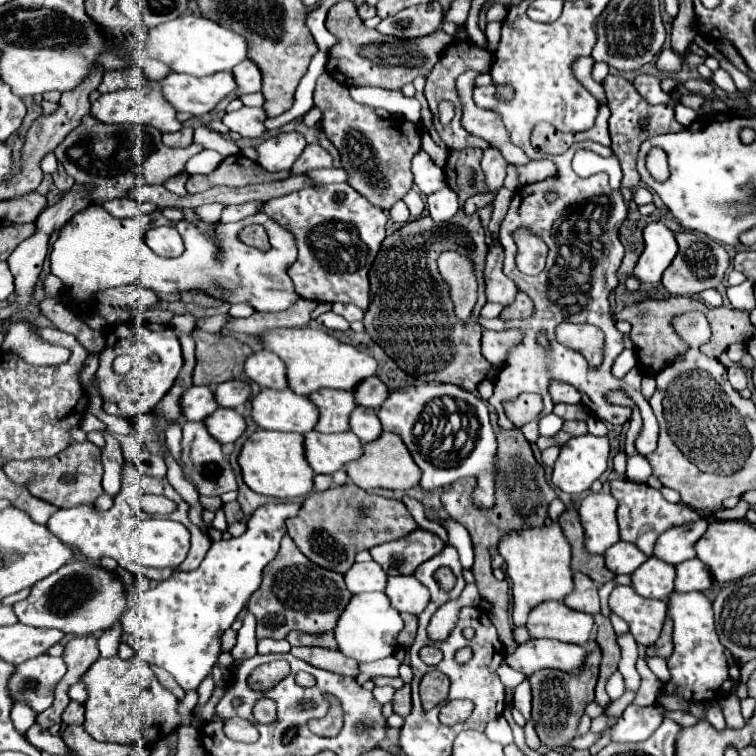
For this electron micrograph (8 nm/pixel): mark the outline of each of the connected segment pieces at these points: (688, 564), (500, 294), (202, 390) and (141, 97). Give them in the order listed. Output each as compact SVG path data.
M698 559L684 561L676 567L676 591L678 593L690 593L690 591L706 591L712 585L710 571L706 565Z
M492 239L492 245L488 249L488 257L486 257L486 295L488 301L496 301L500 305L510 305L518 293L514 281L510 277L504 275L502 271L502 261L504 261L504 249L502 245Z
M190 387L182 395L182 415L188 421L204 421L216 409L218 409L218 403L210 387Z
M144 85L144 87L136 87L136 89L120 89L120 91L114 91L114 93L100 95L92 103L90 115L96 117L98 121L104 121L104 123L142 123L142 125L152 125L152 127L160 129L162 133L178 131L182 127L182 123L176 119L176 111L162 97L162 91L156 85Z

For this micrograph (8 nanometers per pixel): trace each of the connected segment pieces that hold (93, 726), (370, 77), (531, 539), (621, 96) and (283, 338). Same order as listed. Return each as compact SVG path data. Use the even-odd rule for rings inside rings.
M120 657L98 659L82 675L82 683L86 685L88 693L88 699L84 703L84 729L96 741L110 741L122 745L134 743L142 725L156 725L158 731L160 727L170 727L172 733L180 723L178 699L158 683L152 669L140 657L130 657L128 661L122 661Z
M340 1L330 9L326 27L340 39L338 45L334 45L334 49L328 53L326 71L344 87L370 85L382 89L402 89L402 85L412 83L416 77L428 77L440 57L440 51L452 41L452 35L444 33L442 29L418 39L398 39L382 35L362 23L352 1Z
M558 519L550 527L530 527L518 533L510 533L500 541L500 555L506 559L506 571L514 583L514 625L524 625L528 613L544 601L562 601L572 589L572 551L566 541Z
M608 75L604 79L604 91L606 91L606 99L608 99L608 107L612 111L610 115L610 137L612 137L612 151L620 161L622 167L622 187L626 189L634 189L640 185L640 175L636 171L636 155L640 149L640 143L646 141L648 137L654 135L662 135L662 133L674 133L684 129L676 119L674 119L674 105L678 103L678 91L672 93L672 101L668 105L648 105L642 95L634 89L632 83L628 83L624 77L620 75Z
M292 327L272 329L264 333L264 347L274 351L288 369L288 385L298 395L310 395L322 387L332 389L354 389L358 383L376 373L376 359L354 349L352 345L340 343L322 329Z

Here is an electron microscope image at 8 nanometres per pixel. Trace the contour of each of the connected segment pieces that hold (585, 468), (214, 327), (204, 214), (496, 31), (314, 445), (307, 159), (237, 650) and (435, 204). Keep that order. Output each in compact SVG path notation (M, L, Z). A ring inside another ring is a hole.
M582 435L572 437L560 451L552 483L564 493L582 493L602 477L608 467L608 439Z
M228 313L226 315L214 315L214 317L208 317L208 319L200 319L198 321L198 327L208 331L208 333L218 333L226 323L228 323Z
M218 203L202 205L202 207L196 209L196 215L202 217L204 221L212 221L212 223L216 223L216 221L220 221L220 215L222 215L222 209L224 209L224 207L226 207L226 205L218 205Z
M488 23L486 27L486 39L488 39L488 49L490 53L494 53L494 49L498 47L498 39L500 39L500 23Z
M310 431L304 433L304 441L306 459L314 473L332 475L346 463L362 457L362 441L352 431L338 435L322 435L318 431Z
M308 145L302 153L302 157L294 163L292 173L294 175L304 175L306 171L314 171L314 169L324 169L324 167L332 167L332 155L322 149L320 145Z
M248 611L242 629L238 631L238 643L230 651L234 659L250 659L256 655L256 635L254 635L254 615Z
M444 187L428 196L427 207L434 221L446 221L458 211L458 195Z

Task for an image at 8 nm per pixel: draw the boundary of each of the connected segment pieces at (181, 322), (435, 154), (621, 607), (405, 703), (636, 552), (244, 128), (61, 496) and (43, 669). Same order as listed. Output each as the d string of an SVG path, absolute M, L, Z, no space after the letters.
M176 315L174 321L170 321L170 327L174 327L176 331L190 333L194 329L194 317L192 315Z
M424 131L422 133L422 149L432 157L433 162L440 168L444 168L448 158L448 149L440 149L432 139L430 135Z
M616 585L610 593L608 605L612 613L624 619L638 645L652 645L662 631L668 605L660 599L644 599L632 587Z
M410 685L402 687L400 691L396 691L392 703L394 703L394 713L408 715L410 713Z
M618 541L616 545L612 545L606 553L604 553L604 559L606 559L606 567L616 573L616 575L622 575L622 573L634 573L648 557L634 545L634 543L626 543L626 541Z
M242 107L222 117L222 123L230 131L236 131L240 137L250 137L250 139L262 137L268 131L264 127L264 121L266 121L266 111L262 107Z
M86 441L74 443L62 453L58 453L52 461L8 461L4 473L16 485L24 485L34 497L44 499L58 507L74 507L80 503L94 503L96 497L102 493L102 463L100 463L100 449Z
M40 655L16 667L10 679L10 695L28 703L36 713L48 709L54 701L54 687L66 673L62 657Z

